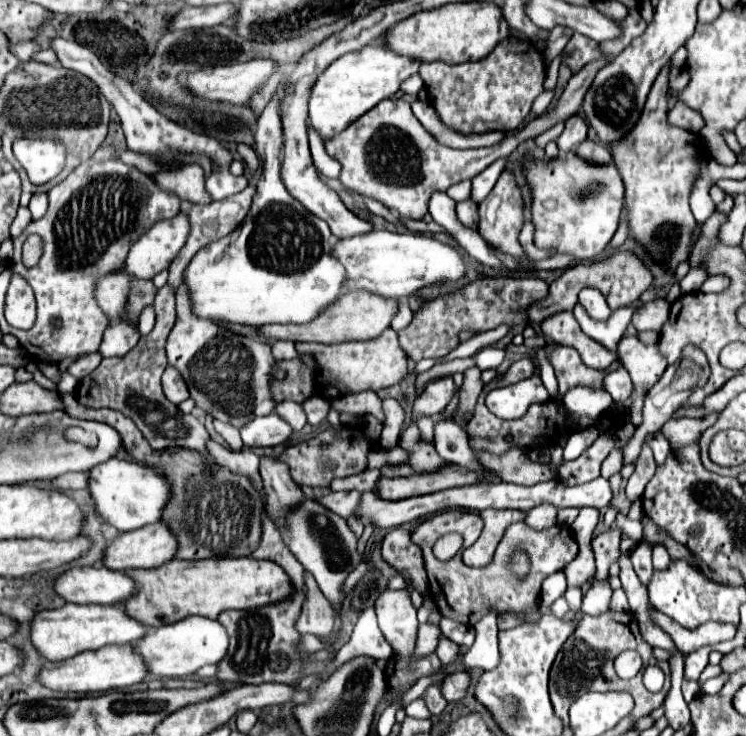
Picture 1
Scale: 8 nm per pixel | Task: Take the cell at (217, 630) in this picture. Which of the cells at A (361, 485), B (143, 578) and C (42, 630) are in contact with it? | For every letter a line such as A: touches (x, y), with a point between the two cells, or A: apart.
A: apart
B: touches (183, 618)
C: touches (139, 638)

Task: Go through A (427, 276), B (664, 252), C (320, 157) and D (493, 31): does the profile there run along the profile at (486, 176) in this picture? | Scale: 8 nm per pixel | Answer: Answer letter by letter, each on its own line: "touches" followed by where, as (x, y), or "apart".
A: apart
B: apart
C: apart
D: apart

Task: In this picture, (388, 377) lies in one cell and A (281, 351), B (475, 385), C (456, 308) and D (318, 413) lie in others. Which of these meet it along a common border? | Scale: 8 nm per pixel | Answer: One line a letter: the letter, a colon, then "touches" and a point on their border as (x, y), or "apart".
A: touches (296, 350)
B: apart
C: touches (401, 345)
D: touches (323, 397)

